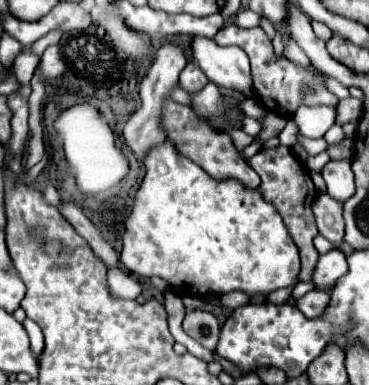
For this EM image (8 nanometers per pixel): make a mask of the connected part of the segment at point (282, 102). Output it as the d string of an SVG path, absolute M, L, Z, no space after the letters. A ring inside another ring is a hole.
M226 23L214 37L214 41L218 45L238 45L246 51L246 55L250 57L250 65L252 65L252 77L254 77L254 89L256 89L256 99L268 109L268 111L278 111L286 117L292 117L294 111L300 105L338 105L338 97L332 95L322 79L310 75L302 65L296 65L292 61L286 59L278 59L274 55L272 43L266 37L266 33L262 31L262 27L252 27L252 29L242 29L236 23ZM316 79L316 81L314 81ZM310 89L310 91L304 91Z

